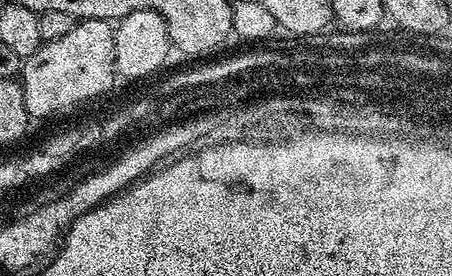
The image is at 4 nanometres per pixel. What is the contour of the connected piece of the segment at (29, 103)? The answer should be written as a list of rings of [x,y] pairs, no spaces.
[[[80,20],[61,39],[42,42],[35,54],[21,65],[21,84],[28,118],[54,118],[62,109],[74,110],[89,102],[92,94],[106,89],[113,69],[112,46],[115,31],[111,21]]]

